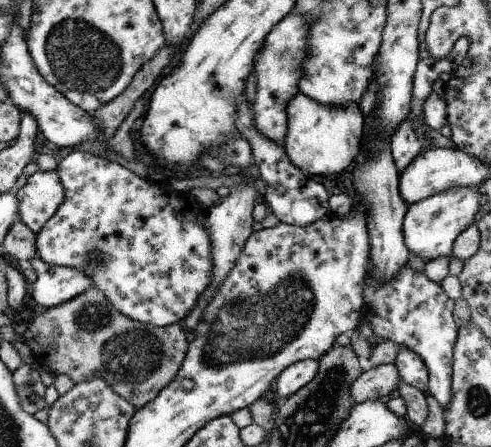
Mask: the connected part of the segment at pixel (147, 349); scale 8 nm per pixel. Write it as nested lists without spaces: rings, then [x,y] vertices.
[[[91,287],[65,303],[41,310],[28,323],[21,340],[29,346],[36,366],[49,367],[55,375],[69,375],[75,384],[99,377],[138,409],[153,401],[175,379],[185,359],[190,337],[179,324],[157,327],[125,317],[109,303],[101,289]]]

